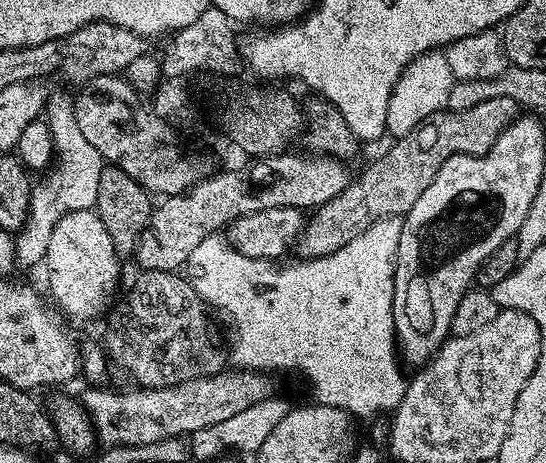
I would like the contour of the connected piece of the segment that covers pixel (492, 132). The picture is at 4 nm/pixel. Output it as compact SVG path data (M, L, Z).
M492 96L488 100L480 100L480 104L472 108L445 109L428 116L428 120L412 128L408 136L394 138L391 146L359 178L357 175L340 196L328 200L328 204L317 207L309 215L296 243L297 257L305 260L334 254L376 220L402 218L412 204L420 200L424 188L432 184L444 160L457 154L487 154L492 144L496 144L500 132L504 132L504 128L511 126L518 117L519 104L509 96Z

